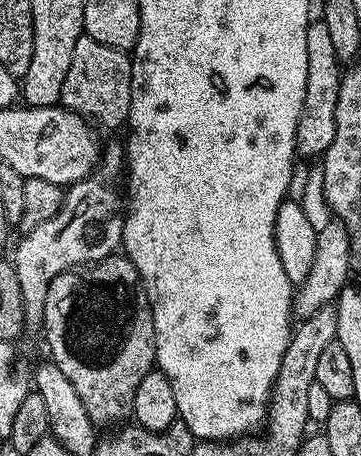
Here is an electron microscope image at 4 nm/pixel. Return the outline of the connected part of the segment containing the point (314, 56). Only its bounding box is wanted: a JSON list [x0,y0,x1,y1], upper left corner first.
[296,19,342,158]

